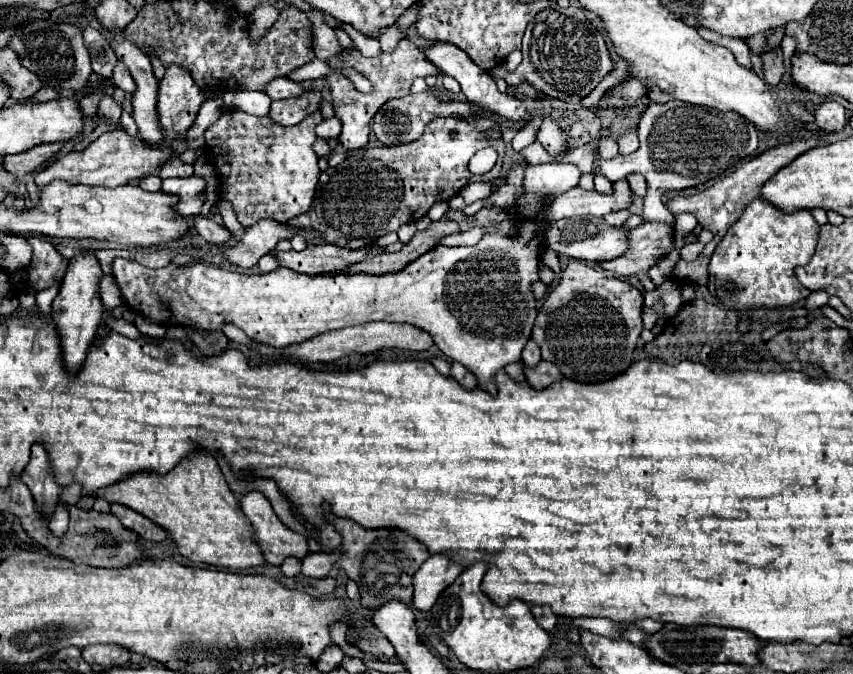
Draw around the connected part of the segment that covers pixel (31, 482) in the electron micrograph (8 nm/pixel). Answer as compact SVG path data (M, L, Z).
M40 445L32 447L32 459L22 473L22 481L32 491L40 509L44 509L44 513L48 515L46 519L50 519L54 509L56 509L60 485L52 477L52 469L50 469L50 463L48 463L48 453L46 453L44 447L40 447Z

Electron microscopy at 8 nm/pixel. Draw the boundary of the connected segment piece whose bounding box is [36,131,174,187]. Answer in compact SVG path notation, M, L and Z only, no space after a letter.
M110 131L102 133L92 145L88 145L84 151L72 151L62 157L58 157L52 165L48 165L42 171L42 177L36 177L36 185L44 187L46 183L52 183L56 179L64 179L68 183L82 183L82 185L100 185L100 187L118 187L126 185L132 179L142 179L146 175L152 175L156 169L162 167L172 157L172 147L168 143L160 147L148 147L140 139L132 141L132 137L126 131Z

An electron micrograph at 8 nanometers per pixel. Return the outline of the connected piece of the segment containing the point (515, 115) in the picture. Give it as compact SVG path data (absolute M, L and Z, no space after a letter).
M430 43L428 49L424 51L424 55L426 55L428 61L434 63L442 73L454 77L454 79L460 83L462 93L466 95L466 99L468 99L472 105L476 105L476 107L480 107L480 109L488 109L490 113L500 115L500 117L504 117L504 119L510 119L510 121L514 121L514 123L526 123L526 121L530 119L530 115L528 115L524 103L518 101L518 99L514 99L514 97L510 97L510 95L506 95L506 93L500 93L500 91L496 89L496 81L494 81L486 71L482 71L480 67L476 67L474 61L472 61L460 47L448 45L448 43Z

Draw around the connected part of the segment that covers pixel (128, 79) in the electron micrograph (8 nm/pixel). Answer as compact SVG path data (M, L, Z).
M118 63L118 65L114 67L114 85L120 87L124 93L134 93L134 89L136 89L134 79L132 79L132 75L128 73L128 67L122 65L122 63Z

